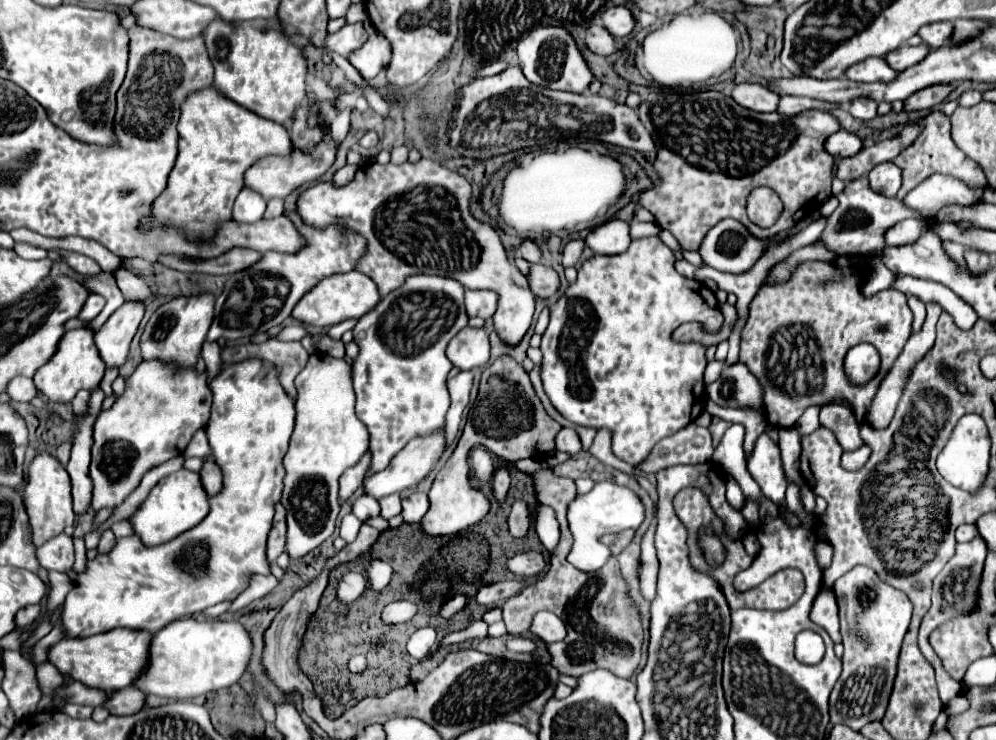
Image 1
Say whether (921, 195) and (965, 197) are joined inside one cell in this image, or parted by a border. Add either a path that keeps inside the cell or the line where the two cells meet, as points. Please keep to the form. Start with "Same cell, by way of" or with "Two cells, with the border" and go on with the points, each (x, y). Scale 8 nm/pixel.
Same cell, by way of (943, 195)

